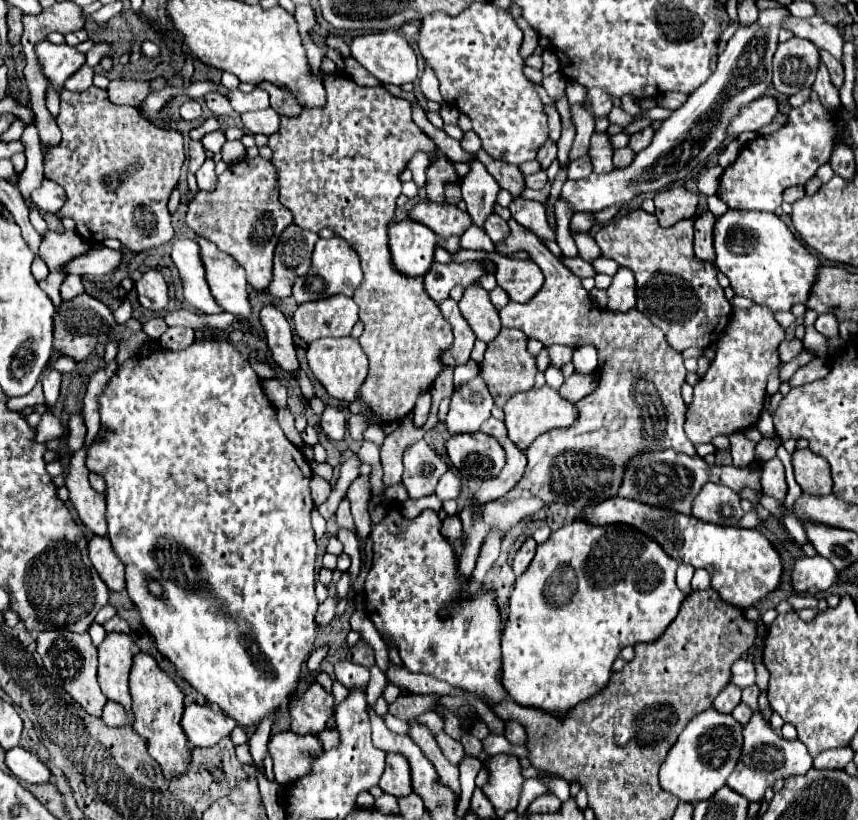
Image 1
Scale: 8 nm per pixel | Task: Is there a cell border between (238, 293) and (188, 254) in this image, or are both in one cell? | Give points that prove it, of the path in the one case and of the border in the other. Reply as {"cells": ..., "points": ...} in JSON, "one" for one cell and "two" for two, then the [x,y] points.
{"cells":"two","points":[[195,240],[199,245],[200,257],[204,264],[208,287],[218,305],[223,309],[223,312]]}

